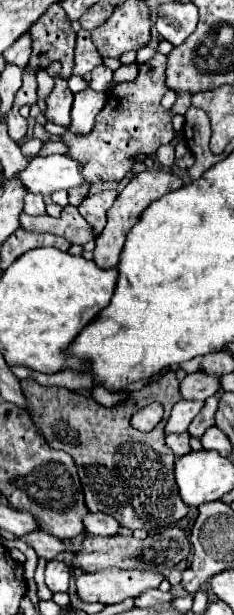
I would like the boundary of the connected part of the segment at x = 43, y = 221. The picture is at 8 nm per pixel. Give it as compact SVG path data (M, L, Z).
M66 205L58 219L54 219L50 215L30 217L30 215L22 213L20 225L22 225L22 229L34 231L34 233L50 233L50 235L64 237L66 241L76 243L76 245L84 245L86 241L94 239L92 227L86 223L86 219L78 213L78 207L74 207L74 205Z

